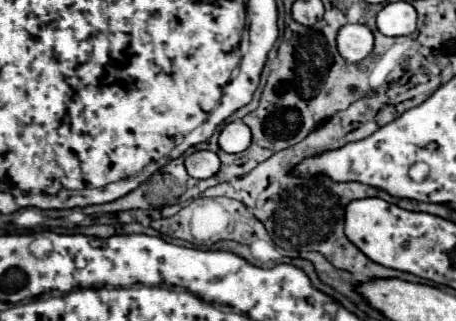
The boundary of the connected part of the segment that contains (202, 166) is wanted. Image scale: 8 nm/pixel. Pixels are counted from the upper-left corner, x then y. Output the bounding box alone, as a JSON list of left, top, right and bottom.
[185,151,219,179]

